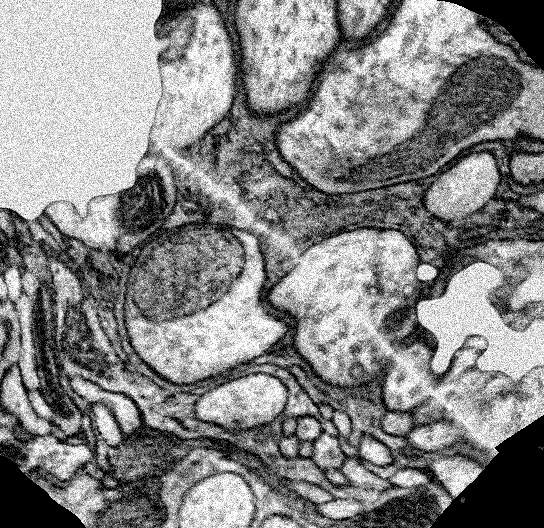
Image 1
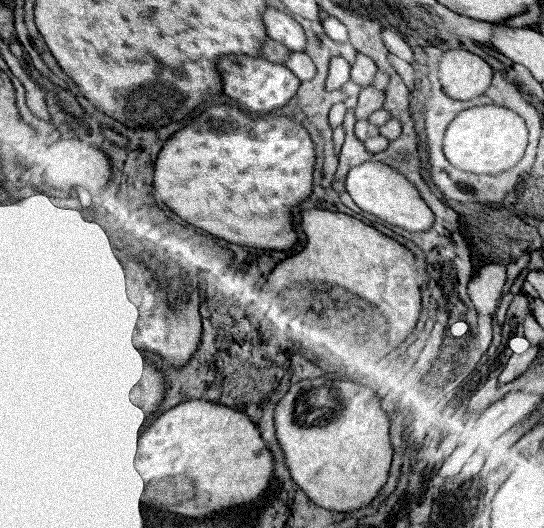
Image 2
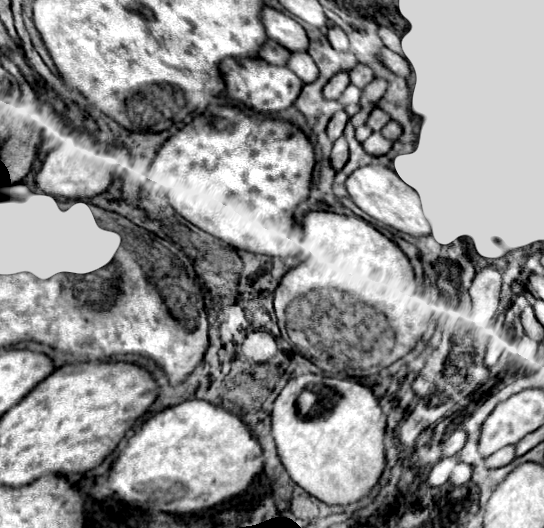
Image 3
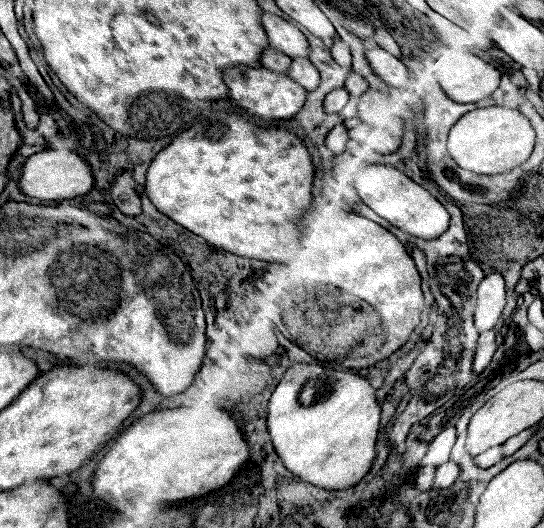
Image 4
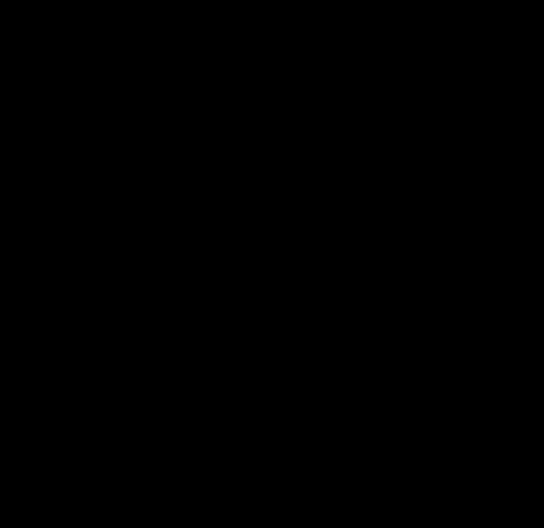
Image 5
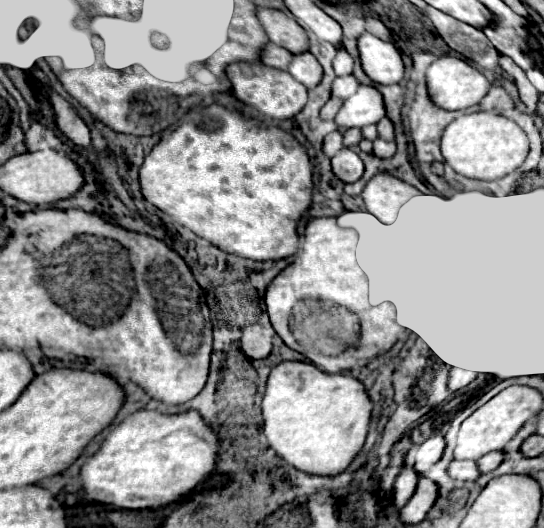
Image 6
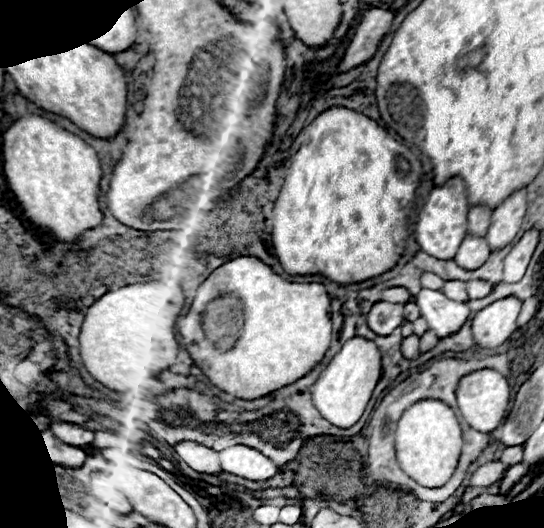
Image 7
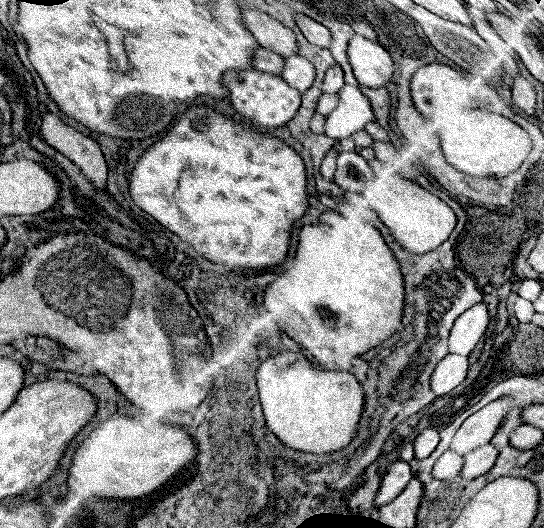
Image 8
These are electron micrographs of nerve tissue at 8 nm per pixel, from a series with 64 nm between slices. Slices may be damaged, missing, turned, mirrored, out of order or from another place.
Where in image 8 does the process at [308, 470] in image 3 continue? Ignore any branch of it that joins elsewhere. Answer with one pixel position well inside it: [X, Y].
[309, 410]

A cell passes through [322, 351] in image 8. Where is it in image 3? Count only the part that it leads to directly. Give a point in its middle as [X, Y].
[344, 254]

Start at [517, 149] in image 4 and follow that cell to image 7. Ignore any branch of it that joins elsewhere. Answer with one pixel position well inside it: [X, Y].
[428, 441]

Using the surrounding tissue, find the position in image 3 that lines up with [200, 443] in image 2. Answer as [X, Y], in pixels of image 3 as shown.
[199, 442]

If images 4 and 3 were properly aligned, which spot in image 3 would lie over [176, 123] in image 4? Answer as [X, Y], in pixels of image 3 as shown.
[174, 116]

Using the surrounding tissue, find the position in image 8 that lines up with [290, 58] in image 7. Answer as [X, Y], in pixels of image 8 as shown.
[76, 216]

